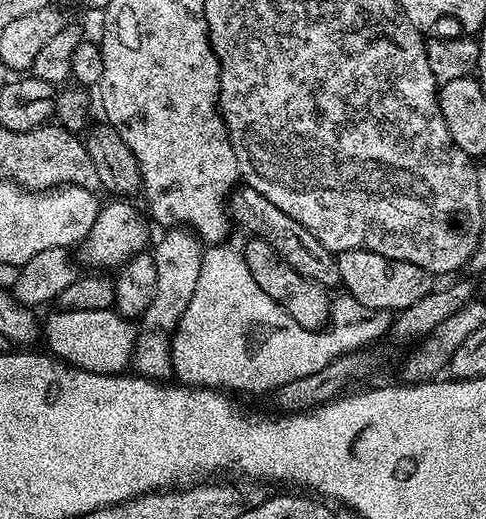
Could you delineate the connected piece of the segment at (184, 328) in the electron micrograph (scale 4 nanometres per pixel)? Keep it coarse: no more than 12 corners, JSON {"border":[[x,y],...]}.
{"border":[[204,250],[171,339],[185,387],[268,391],[376,338],[306,331],[238,250]]}

